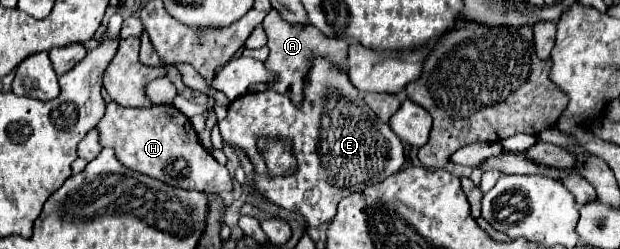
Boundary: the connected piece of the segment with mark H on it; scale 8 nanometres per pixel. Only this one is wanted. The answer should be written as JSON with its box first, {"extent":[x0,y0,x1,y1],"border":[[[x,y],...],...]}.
{"extent":[97,102,233,194],"border":[[[115,102],[107,104],[105,116],[97,124],[101,144],[113,148],[117,160],[141,174],[157,178],[169,186],[199,190],[205,194],[221,194],[233,190],[233,178],[225,166],[221,166],[209,150],[201,144],[189,118],[175,106],[151,106],[151,108],[123,108]]]}

